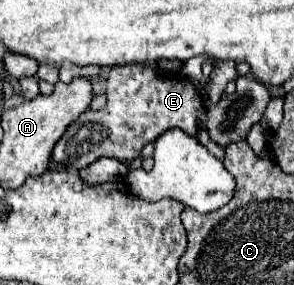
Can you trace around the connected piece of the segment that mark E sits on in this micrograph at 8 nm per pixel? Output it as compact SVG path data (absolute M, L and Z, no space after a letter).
M121 65L113 67L107 77L107 105L101 111L87 109L81 113L57 141L51 161L83 169L101 157L113 157L119 161L133 161L141 149L155 141L163 131L179 127L189 135L197 135L197 113L203 105L195 87L183 79L159 79L151 65Z

